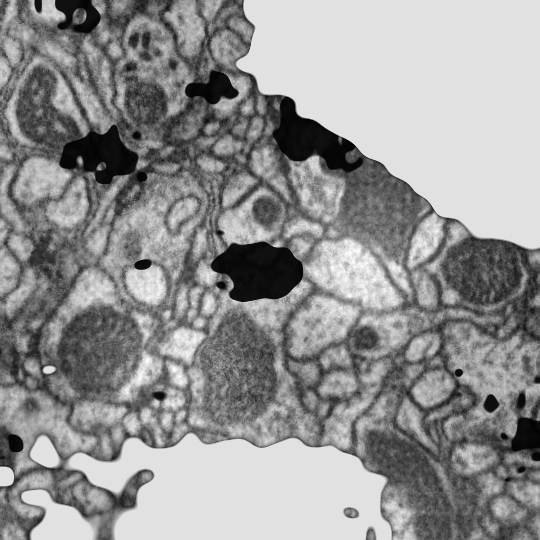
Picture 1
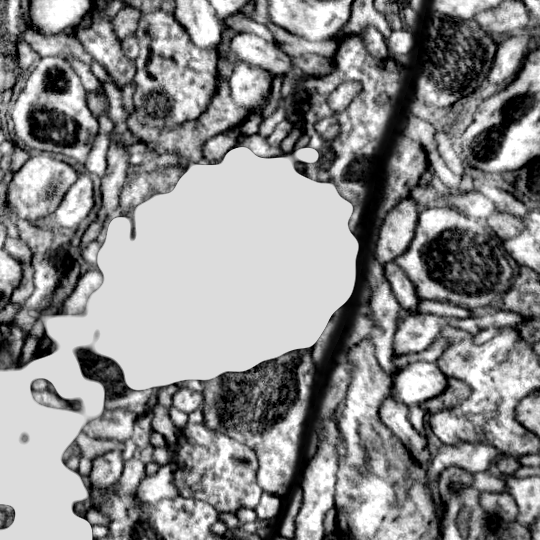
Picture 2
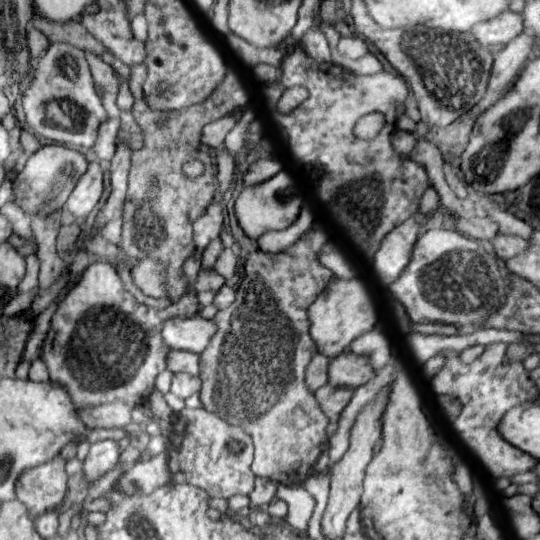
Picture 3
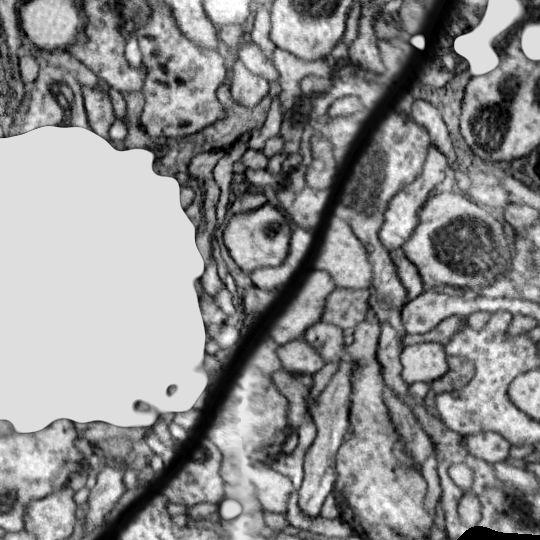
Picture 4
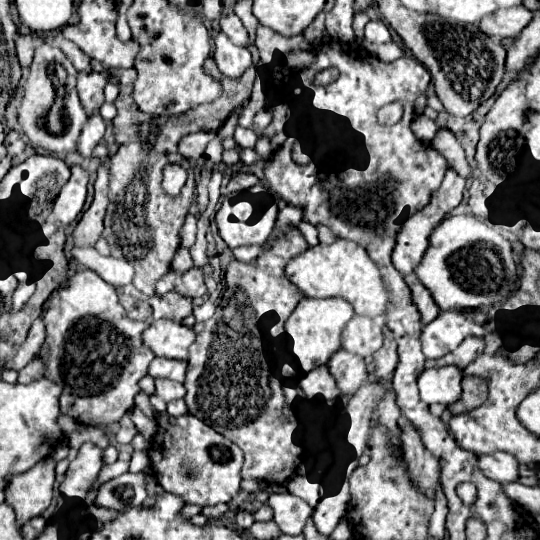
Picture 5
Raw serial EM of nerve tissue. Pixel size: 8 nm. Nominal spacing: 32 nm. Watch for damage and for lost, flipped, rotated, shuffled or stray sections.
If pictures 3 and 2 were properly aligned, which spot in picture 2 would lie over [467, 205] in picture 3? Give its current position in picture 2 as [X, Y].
[464, 184]

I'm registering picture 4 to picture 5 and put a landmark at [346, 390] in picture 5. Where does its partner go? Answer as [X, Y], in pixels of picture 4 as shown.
[326, 363]

